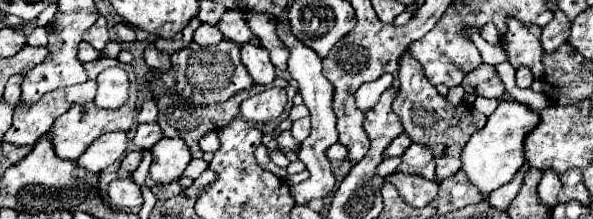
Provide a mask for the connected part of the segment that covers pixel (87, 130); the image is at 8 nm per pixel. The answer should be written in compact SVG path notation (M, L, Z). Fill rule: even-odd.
M98 58L94 62L86 62L84 68L88 72L90 78L96 78L104 68L108 66L122 66L126 72L128 72L128 78L130 78L130 100L118 108L118 110L104 110L104 108L98 108L96 104L74 104L74 108L70 108L68 112L64 112L60 118L54 120L50 132L46 132L44 136L52 142L54 146L54 152L58 158L62 160L76 160L80 154L84 154L84 150L102 134L108 134L108 132L128 132L134 124L134 110L136 110L136 98L138 98L138 84L136 84L136 78L134 78L134 70L130 64L120 64L118 60L112 60L112 58Z

